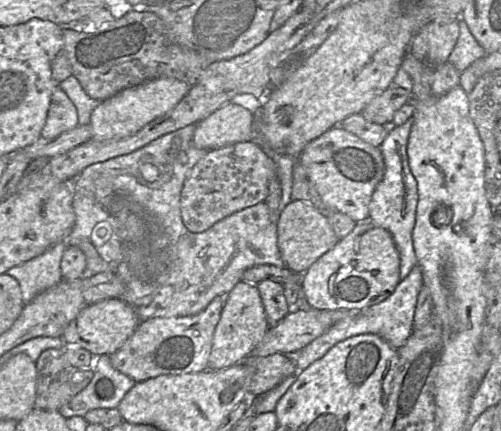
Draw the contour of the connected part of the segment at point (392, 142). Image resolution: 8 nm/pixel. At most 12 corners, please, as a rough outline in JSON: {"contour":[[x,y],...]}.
{"contour":[[415,119],[379,146],[382,180],[370,221],[389,231],[401,281],[417,265],[412,233],[419,196],[407,154]]}

